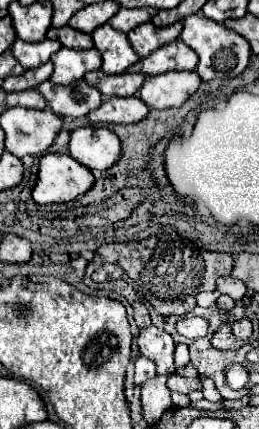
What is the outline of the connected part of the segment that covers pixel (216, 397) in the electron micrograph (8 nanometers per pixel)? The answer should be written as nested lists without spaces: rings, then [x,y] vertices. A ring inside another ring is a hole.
[[[198,375],[199,380],[203,383],[202,393],[205,399],[208,399],[211,402],[222,402],[222,396],[219,394],[217,389],[215,388],[214,382],[212,379]]]

